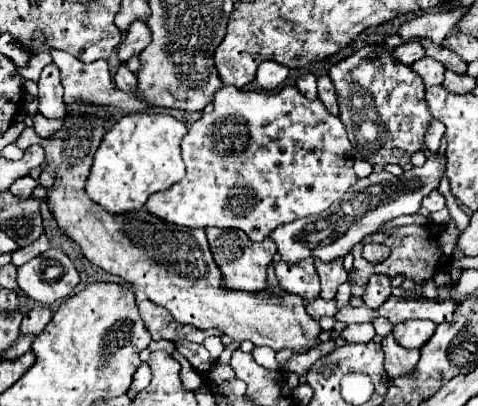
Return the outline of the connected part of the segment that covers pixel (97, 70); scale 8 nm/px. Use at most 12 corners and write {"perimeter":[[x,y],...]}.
{"perimeter":[[50,51],[66,105],[82,99],[126,113],[150,109],[112,85],[108,63]]}

